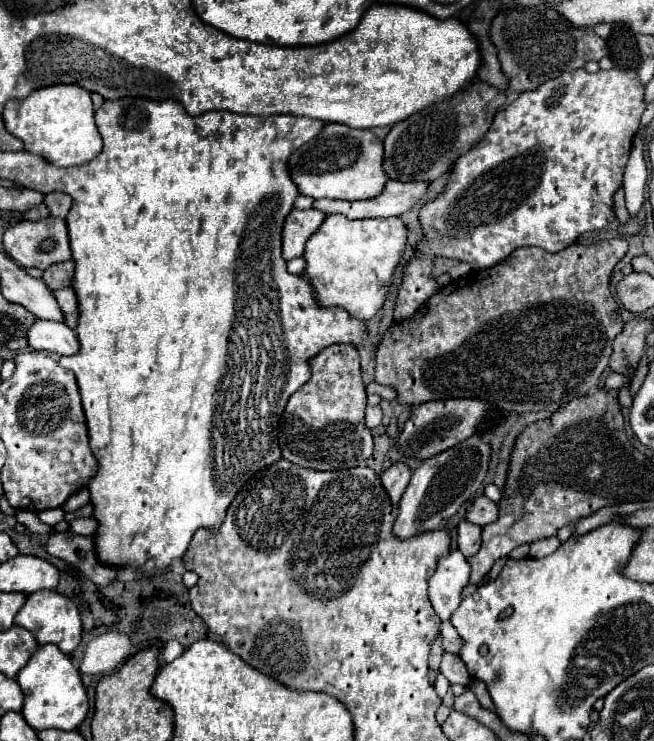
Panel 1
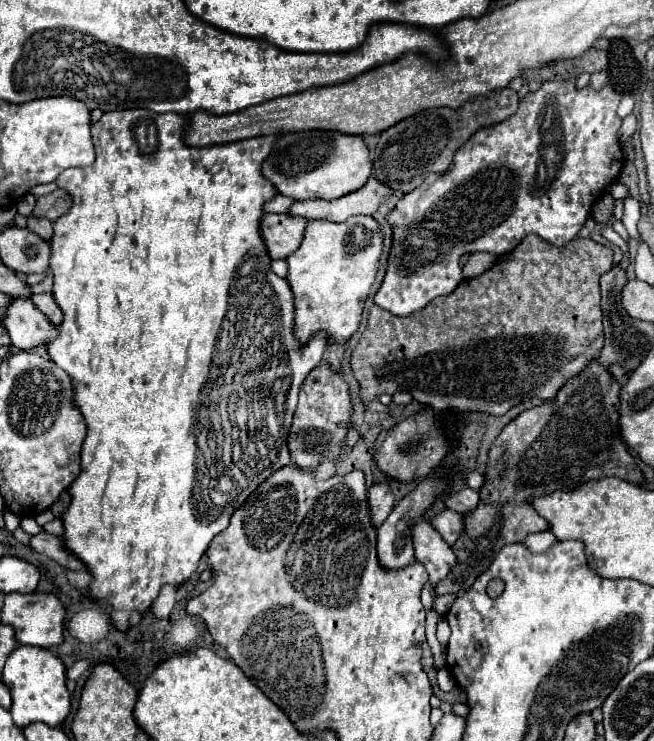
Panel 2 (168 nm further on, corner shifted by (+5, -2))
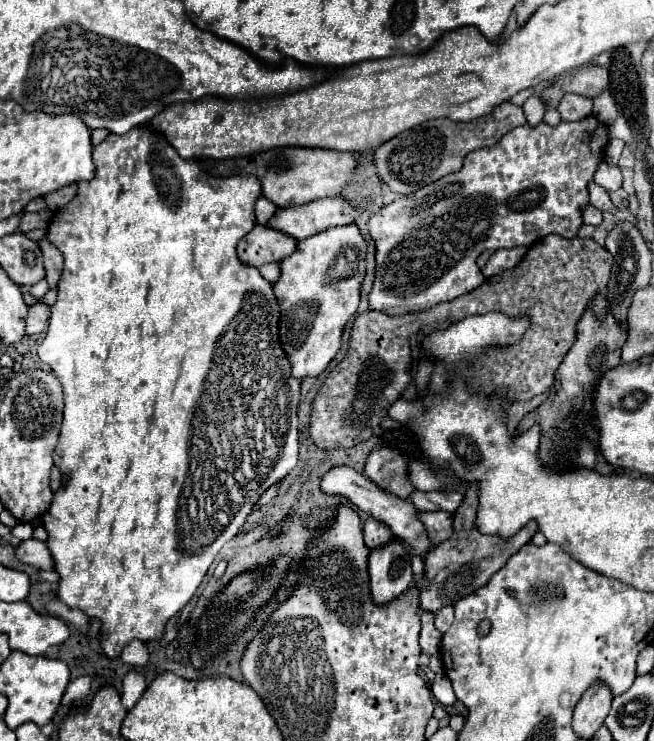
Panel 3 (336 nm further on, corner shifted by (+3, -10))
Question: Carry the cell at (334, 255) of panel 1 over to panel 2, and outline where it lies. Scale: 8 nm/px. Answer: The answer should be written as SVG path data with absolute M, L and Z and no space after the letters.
M353 216L341 224L329 220L307 222L301 246L287 258L287 282L295 304L293 328L299 344L307 344L315 332L325 332L331 344L343 344L351 338L361 322L363 302L373 286L381 248L381 228L371 216Z

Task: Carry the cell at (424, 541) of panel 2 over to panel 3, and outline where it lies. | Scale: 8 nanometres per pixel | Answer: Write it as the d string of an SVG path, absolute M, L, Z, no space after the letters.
M337 466L331 472L327 472L323 476L323 480L321 480L321 490L327 492L327 494L345 496L349 502L353 502L363 512L367 512L373 518L385 522L393 530L395 536L399 536L403 542L407 542L415 550L415 554L419 558L425 558L429 554L429 550L433 548L433 544L431 544L431 540L427 536L427 530L425 530L425 526L421 524L421 520L417 516L419 512L415 510L415 506L409 500L403 500L403 498L399 498L395 494L387 494L387 490L379 488L375 482L371 482L367 476L355 472L353 468L349 468L349 466Z

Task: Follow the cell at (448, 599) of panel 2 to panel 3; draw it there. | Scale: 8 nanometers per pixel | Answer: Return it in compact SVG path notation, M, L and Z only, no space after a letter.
M423 612L421 614L421 648L425 654L433 656L439 654L441 648L441 634L435 628L435 614L433 612Z

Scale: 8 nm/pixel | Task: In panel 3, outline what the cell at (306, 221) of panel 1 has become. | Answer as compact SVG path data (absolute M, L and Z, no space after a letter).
M255 224L255 228L239 242L239 258L249 266L263 266L269 262L281 262L297 248L297 240L271 228Z

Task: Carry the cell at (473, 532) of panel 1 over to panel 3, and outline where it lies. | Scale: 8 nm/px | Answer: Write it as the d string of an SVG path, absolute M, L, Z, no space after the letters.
M437 510L437 512L431 512L431 514L419 514L419 518L425 524L425 528L429 532L429 538L435 546L445 542L447 538L451 538L451 534L453 534L451 514Z

